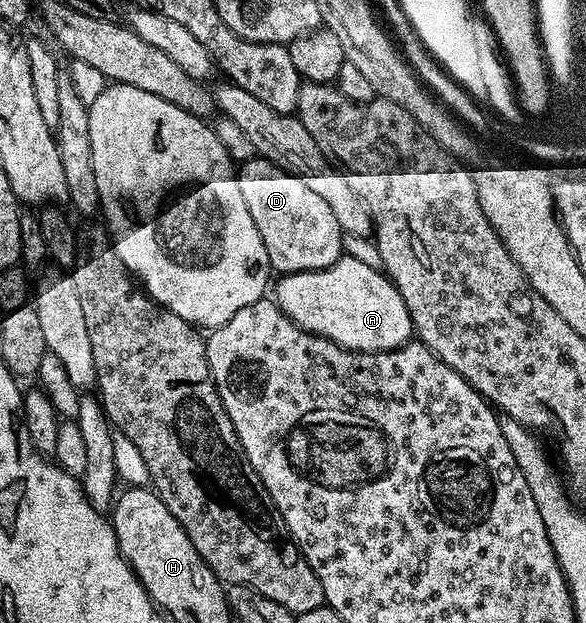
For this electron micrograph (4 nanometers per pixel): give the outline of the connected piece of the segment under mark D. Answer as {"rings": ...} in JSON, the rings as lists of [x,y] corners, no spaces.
{"rings":[[[264,158],[246,160],[237,172],[239,194],[243,194],[243,202],[247,202],[247,211],[251,214],[251,222],[255,222],[255,230],[259,230],[259,238],[263,238],[263,246],[267,246],[267,258],[270,269],[277,274],[290,272],[310,272],[329,268],[341,259],[343,249],[341,240],[343,233],[339,222],[335,222],[335,214],[331,214],[331,206],[303,182],[303,178],[292,176],[289,172],[275,167],[271,161]]]}

